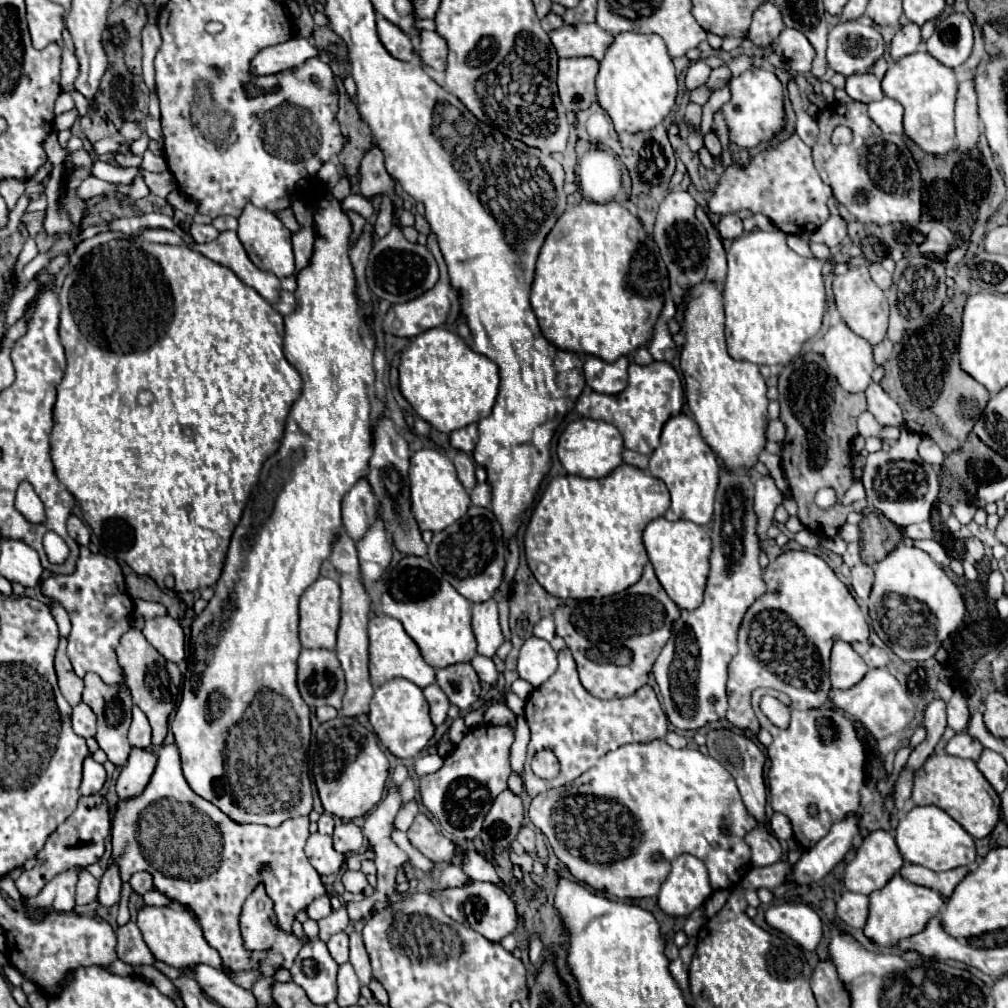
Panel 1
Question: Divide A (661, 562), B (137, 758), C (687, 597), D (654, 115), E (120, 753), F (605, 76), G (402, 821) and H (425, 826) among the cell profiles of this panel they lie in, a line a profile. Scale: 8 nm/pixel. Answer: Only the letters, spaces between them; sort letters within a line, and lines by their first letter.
A C
B
D F
E
G
H

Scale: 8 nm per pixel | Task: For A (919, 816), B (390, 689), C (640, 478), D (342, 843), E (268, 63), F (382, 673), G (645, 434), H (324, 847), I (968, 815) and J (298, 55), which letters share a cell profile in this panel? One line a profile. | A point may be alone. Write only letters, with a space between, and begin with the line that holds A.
A
B
C
D
E J
F
G
H
I

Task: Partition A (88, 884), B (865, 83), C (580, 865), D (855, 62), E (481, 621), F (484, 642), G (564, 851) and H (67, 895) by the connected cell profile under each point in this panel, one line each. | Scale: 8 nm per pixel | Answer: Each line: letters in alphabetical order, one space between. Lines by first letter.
A
B
C G
D
E F
H

